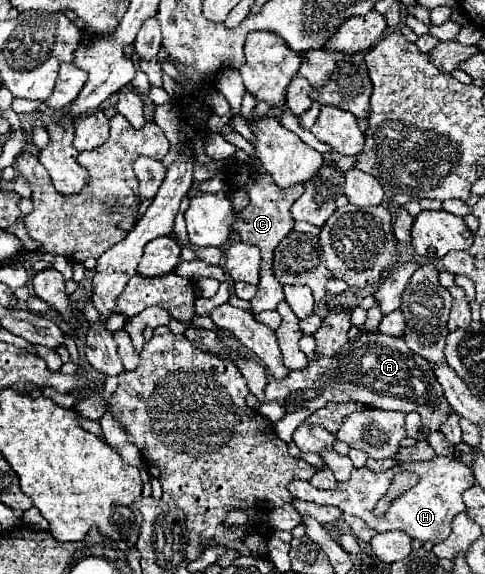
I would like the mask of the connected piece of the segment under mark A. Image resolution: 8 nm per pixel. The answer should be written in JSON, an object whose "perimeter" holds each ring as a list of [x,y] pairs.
{"perimeter":[[[361,333],[355,341],[349,341],[335,357],[317,357],[309,361],[307,369],[291,371],[283,381],[267,381],[265,385],[265,403],[277,401],[287,413],[307,407],[317,411],[319,407],[335,401],[361,401],[373,409],[389,411],[417,411],[423,425],[429,431],[439,431],[441,423],[447,419],[449,405],[439,389],[439,381],[433,373],[433,367],[415,355],[401,337],[389,337],[381,333]]]}

